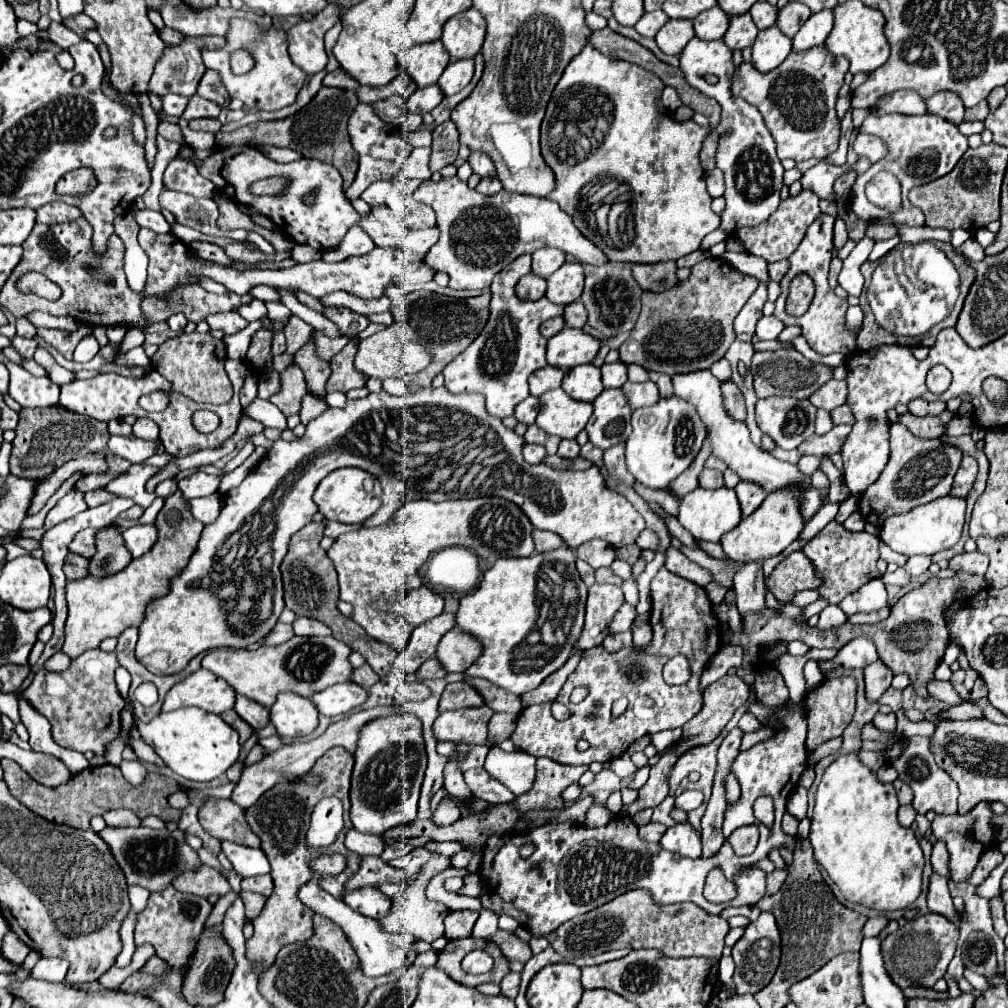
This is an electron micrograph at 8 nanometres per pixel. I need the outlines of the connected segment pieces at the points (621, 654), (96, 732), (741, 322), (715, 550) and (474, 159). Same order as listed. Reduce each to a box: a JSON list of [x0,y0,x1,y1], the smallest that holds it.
[[510,567,720,765],[18,649,124,755],[734,281,768,333],[696,539,728,561],[468,151,496,177]]

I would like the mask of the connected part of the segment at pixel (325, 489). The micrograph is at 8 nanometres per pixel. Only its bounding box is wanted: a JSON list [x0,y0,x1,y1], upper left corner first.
[314,467,382,523]

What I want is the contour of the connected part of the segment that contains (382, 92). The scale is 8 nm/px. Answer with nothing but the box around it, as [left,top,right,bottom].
[374,73,416,99]

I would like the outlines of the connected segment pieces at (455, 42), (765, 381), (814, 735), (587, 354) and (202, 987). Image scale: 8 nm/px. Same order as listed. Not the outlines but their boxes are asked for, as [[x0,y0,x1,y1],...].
[[442,9,486,61],[752,349,832,399],[804,675,856,751],[548,327,600,371],[182,925,234,1007]]

